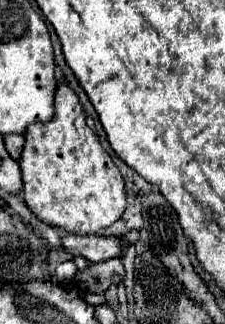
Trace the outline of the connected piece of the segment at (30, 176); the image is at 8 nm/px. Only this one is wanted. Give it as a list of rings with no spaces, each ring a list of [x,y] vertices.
[[[66,83],[58,85],[54,119],[46,125],[30,125],[20,169],[26,207],[42,223],[52,227],[90,235],[110,227],[126,209],[126,191],[120,169],[102,149],[94,131],[86,125],[84,109]]]

